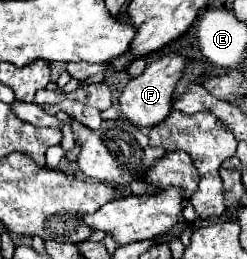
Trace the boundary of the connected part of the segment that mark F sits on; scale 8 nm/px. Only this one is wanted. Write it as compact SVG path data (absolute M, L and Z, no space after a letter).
M166 54L154 62L150 62L146 66L146 70L132 78L124 92L120 94L120 112L138 128L150 128L160 124L170 112L172 112L172 94L174 94L174 86L182 76L184 70L184 56L180 54Z

